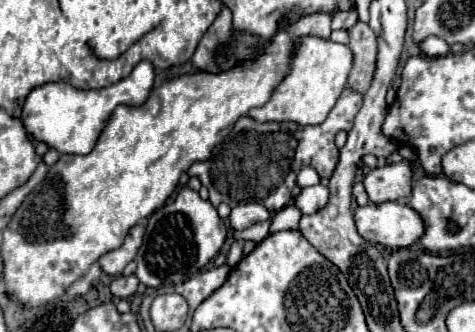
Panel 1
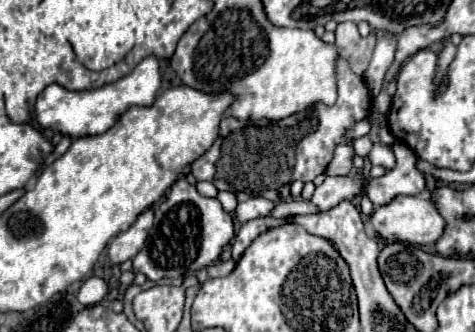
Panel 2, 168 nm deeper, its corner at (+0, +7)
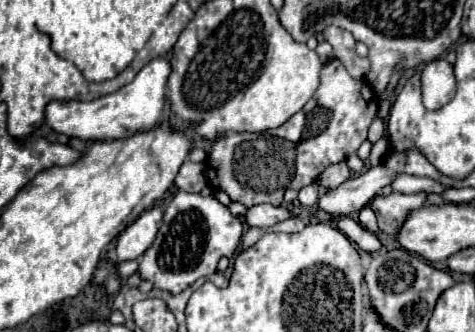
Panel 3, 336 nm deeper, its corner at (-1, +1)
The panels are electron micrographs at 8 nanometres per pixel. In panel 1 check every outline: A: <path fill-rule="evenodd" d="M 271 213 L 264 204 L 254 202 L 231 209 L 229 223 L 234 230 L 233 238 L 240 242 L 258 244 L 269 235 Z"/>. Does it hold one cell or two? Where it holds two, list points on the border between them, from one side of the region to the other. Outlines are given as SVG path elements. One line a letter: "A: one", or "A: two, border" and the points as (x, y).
A: two, border (269, 219), (258, 221), (241, 230), (234, 231)

